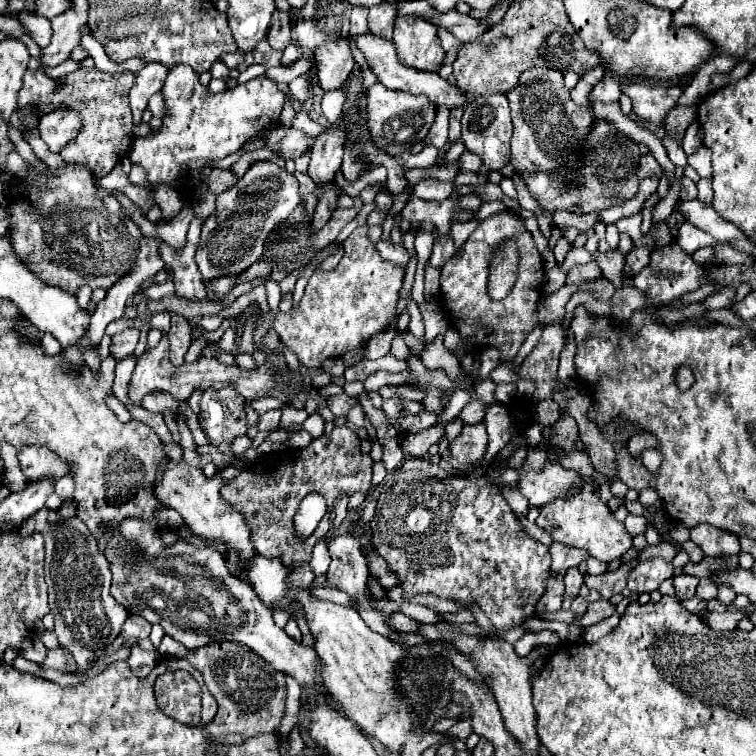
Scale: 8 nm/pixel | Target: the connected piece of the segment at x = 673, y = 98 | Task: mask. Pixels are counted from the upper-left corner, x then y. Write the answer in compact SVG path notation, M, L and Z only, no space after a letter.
M648 82L648 84L624 84L622 92L632 98L634 114L648 122L664 122L666 114L676 106L682 86L668 82Z

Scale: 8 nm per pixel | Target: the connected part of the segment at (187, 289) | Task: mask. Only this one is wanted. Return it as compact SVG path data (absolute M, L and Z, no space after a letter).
M194 217L188 228L186 244L182 248L172 248L170 244L160 246L162 260L168 268L174 272L174 284L176 284L176 294L180 298L188 300L204 300L206 290L204 290L204 280L198 272L198 266L194 262L194 254L200 241L200 233L204 221Z

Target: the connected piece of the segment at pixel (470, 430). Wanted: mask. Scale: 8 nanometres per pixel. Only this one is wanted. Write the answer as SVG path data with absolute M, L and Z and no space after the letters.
M484 424L464 426L462 434L454 442L450 442L450 450L464 470L474 468L474 464L480 464L484 460L486 446L488 446L488 438Z

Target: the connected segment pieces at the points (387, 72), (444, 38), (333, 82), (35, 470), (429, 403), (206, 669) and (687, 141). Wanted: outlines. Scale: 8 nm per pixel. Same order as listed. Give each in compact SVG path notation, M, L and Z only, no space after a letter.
M366 32L366 34L360 34L360 36L352 36L358 50L364 54L368 66L372 68L372 72L378 76L378 80L386 86L386 88L392 88L392 90L406 90L406 92L412 92L412 94L424 94L430 98L430 102L434 106L446 106L448 110L456 108L456 106L466 106L468 104L468 96L464 90L460 90L456 84L448 84L444 78L440 78L436 72L422 72L422 70L416 70L416 68L410 68L410 66L404 66L398 62L396 58L396 48L390 40L384 40L380 36L374 36L372 32Z
M438 28L438 38L440 38L440 42L442 42L442 48L448 52L448 50L452 50L454 46L460 46L458 42L456 42L456 38L454 38L454 34L450 34L446 28Z
M344 38L332 40L330 44L318 48L318 52L314 52L314 58L318 62L318 82L322 90L340 88L354 66L350 44Z
M26 446L20 450L18 460L26 480L30 482L40 482L42 478L52 478L56 482L64 476L64 460L48 448Z
M430 388L428 394L426 394L426 398L422 400L424 410L442 410L444 406L440 404L440 396L442 396L440 388Z
M218 642L198 648L188 658L190 664L202 672L208 690L218 702L218 714L212 722L208 722L214 742L224 740L224 732L230 736L230 728L242 728L246 740L278 730L286 702L286 678L282 672L274 670L256 652L250 652L250 648L232 642Z
M692 122L690 128L686 130L684 140L682 140L682 148L686 154L692 154L700 144L702 144L702 128L698 122Z

